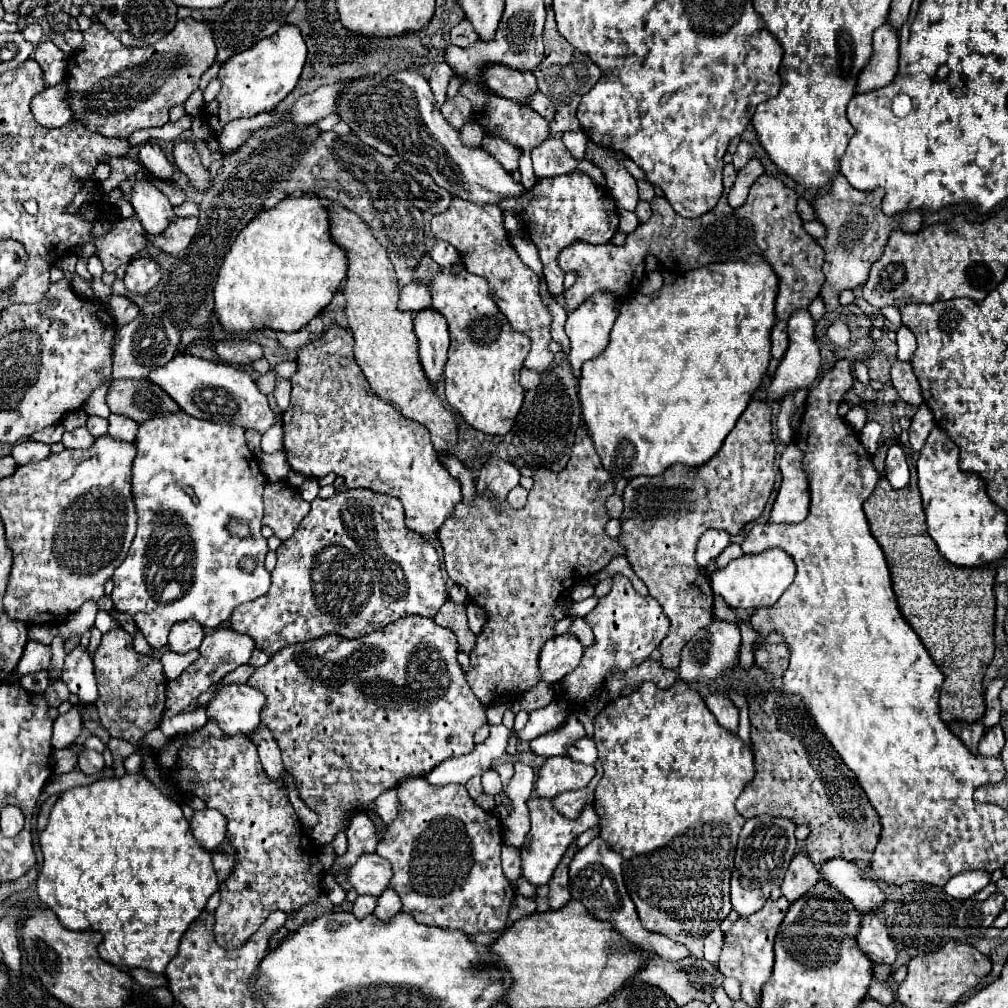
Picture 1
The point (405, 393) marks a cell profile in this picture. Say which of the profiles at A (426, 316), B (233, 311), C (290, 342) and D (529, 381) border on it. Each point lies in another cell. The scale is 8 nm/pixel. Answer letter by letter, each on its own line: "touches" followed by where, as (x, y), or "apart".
A: touches (419, 353)
B: touches (338, 245)
C: apart
D: apart

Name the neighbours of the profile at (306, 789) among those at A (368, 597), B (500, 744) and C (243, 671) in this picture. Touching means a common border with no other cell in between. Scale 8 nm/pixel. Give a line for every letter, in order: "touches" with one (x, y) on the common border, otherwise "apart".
A: touches (353, 638)
B: touches (448, 758)
C: touches (250, 676)

